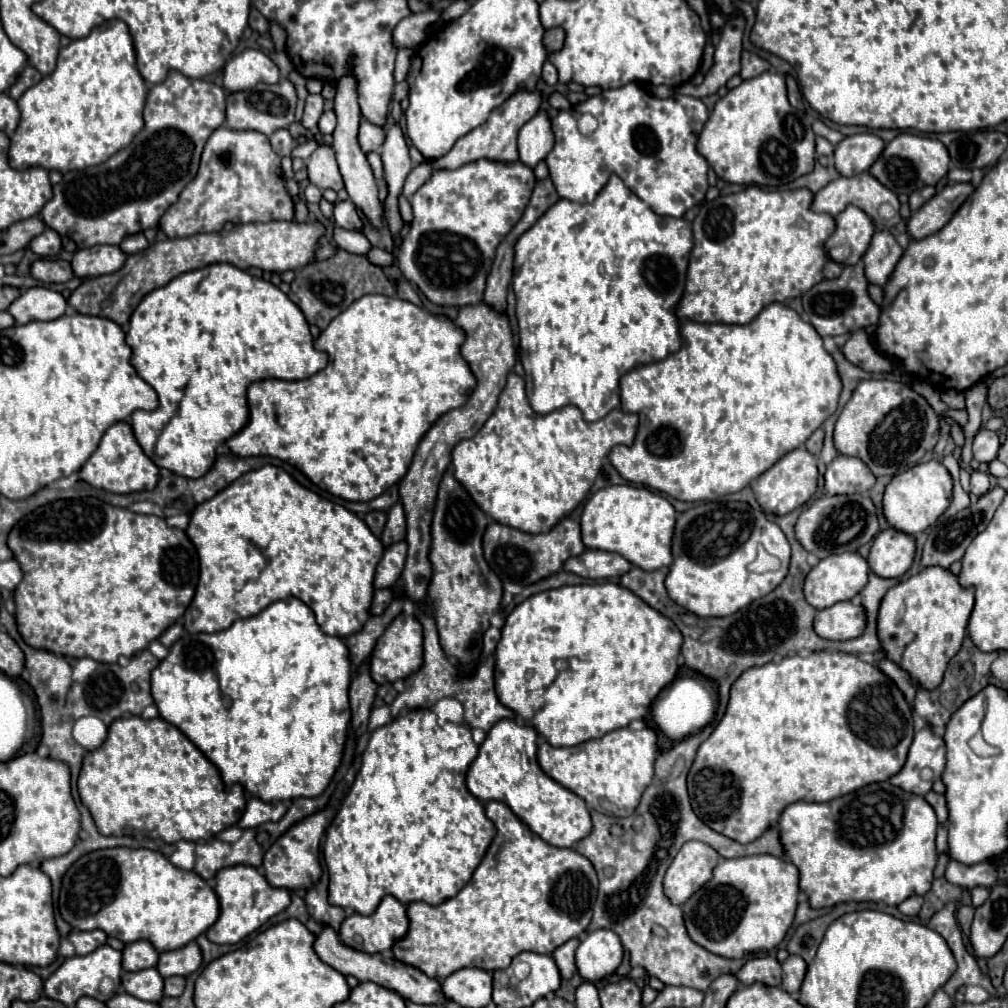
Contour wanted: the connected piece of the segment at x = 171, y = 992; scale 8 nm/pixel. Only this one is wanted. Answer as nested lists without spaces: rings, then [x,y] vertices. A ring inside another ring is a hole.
[[[167,977],[165,979],[165,995],[169,997],[177,997],[181,995],[185,989],[185,979],[183,977]]]

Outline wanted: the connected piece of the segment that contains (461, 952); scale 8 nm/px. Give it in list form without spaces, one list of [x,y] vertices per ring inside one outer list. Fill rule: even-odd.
[[[489,801],[485,811],[495,823],[497,835],[475,869],[473,879],[455,897],[441,905],[429,905],[423,901],[411,903],[407,909],[409,931],[393,945],[395,959],[425,971],[435,979],[445,979],[465,967],[481,967],[485,971],[505,969],[511,959],[523,951],[553,953],[565,941],[581,937],[589,925],[591,899],[597,897],[597,873],[591,861],[575,849],[561,849],[543,841],[503,801]]]

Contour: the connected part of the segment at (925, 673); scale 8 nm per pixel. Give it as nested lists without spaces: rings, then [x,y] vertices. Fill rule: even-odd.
[[[925,567],[921,573],[901,581],[899,585],[891,587],[881,603],[877,633],[883,645],[883,651],[891,661],[911,673],[911,677],[925,689],[935,689],[941,679],[949,659],[961,649],[961,643],[967,633],[967,621],[973,611],[973,587],[961,587],[959,579],[945,567]]]

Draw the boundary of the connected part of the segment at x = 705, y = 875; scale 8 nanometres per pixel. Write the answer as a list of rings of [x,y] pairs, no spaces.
[[[687,841],[681,851],[677,853],[677,857],[673,859],[673,863],[669,865],[665,879],[663,879],[663,893],[665,897],[673,903],[673,905],[683,905],[697,889],[701,889],[711,877],[713,877],[713,867],[719,863],[719,853],[709,847],[707,843],[701,841]]]

